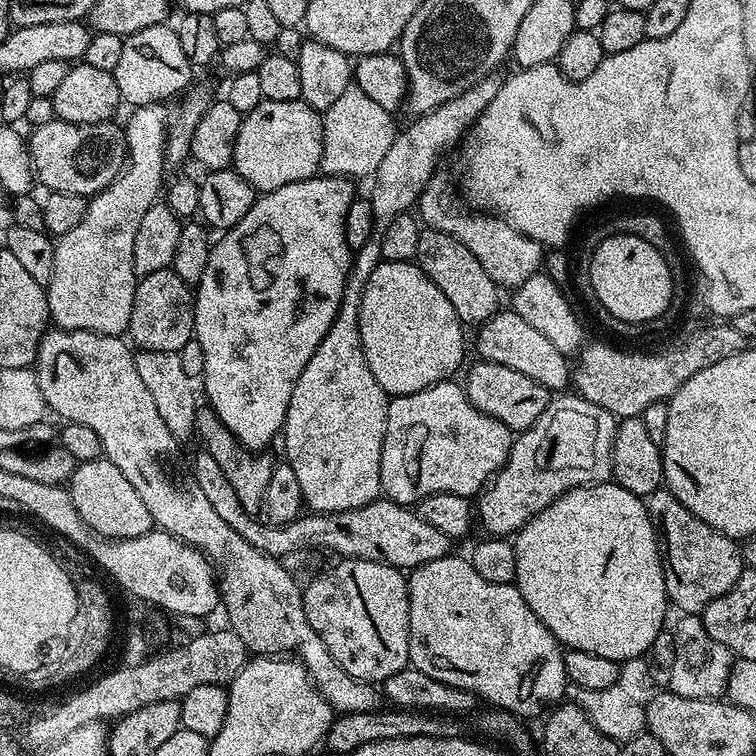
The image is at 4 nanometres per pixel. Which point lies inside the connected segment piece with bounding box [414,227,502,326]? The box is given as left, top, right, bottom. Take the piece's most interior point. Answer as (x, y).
(475, 296)

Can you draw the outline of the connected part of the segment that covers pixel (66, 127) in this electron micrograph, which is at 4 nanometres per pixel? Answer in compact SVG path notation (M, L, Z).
M51 120L46 126L32 128L27 137L32 175L48 192L65 192L91 198L120 175L128 154L124 129L116 122L75 124Z

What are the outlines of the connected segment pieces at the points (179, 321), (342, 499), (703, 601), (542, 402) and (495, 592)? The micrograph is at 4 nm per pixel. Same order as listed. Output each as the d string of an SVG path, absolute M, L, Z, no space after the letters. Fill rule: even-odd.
M169 266L162 270L154 270L154 274L139 277L134 294L134 306L130 310L127 335L132 336L131 343L137 349L179 353L182 346L186 346L186 342L194 339L195 317L193 285L178 278L176 271Z
M373 238L366 246L355 249L352 268L348 271L348 281L344 287L344 297L340 299L338 314L334 322L330 322L330 330L326 330L326 338L318 342L318 350L310 354L310 362L298 374L298 382L294 382L294 394L290 394L290 406L286 410L286 418L282 429L284 452L287 463L294 470L294 478L298 478L300 499L309 513L345 512L361 508L381 495L380 459L384 449L386 434L386 418L388 417L387 392L378 386L378 378L370 374L370 366L366 362L366 354L362 350L362 338L358 318L362 306L362 294L370 274L380 265L380 241Z
M661 486L646 497L648 513L660 546L660 561L664 563L664 581L669 601L681 608L684 614L703 613L704 607L714 598L722 598L746 571L741 545L732 537L706 526L702 518L690 514L678 498Z
M493 360L476 362L468 372L468 381L463 381L462 387L468 394L468 401L477 410L493 416L516 434L538 422L550 399L548 389L543 388L537 380L526 378L526 374L518 374L518 370L510 370L510 366L502 366Z
M449 554L438 558L434 562L426 562L420 568L411 569L408 576L408 597L410 598L410 622L408 623L408 658L411 667L422 670L422 674L430 674L430 678L438 678L438 682L446 682L450 686L458 686L462 690L470 690L481 701L486 700L493 709L510 712L517 718L536 716L547 713L553 706L559 705L565 699L565 692L569 686L568 675L564 669L564 652L560 641L550 634L550 630L526 606L526 598L522 598L515 584L495 584L486 582L478 570L474 570L471 559L464 560L457 554Z

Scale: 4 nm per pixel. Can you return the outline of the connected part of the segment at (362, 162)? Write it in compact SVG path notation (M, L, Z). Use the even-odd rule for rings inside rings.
M349 86L342 90L342 98L322 113L324 118L324 149L320 166L323 175L341 178L371 177L378 170L378 162L386 158L386 150L394 142L398 131L393 113L382 110L374 98L368 98L361 88Z

